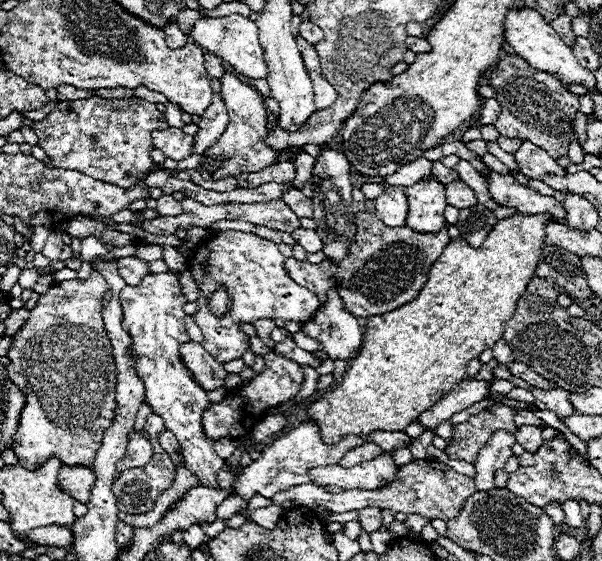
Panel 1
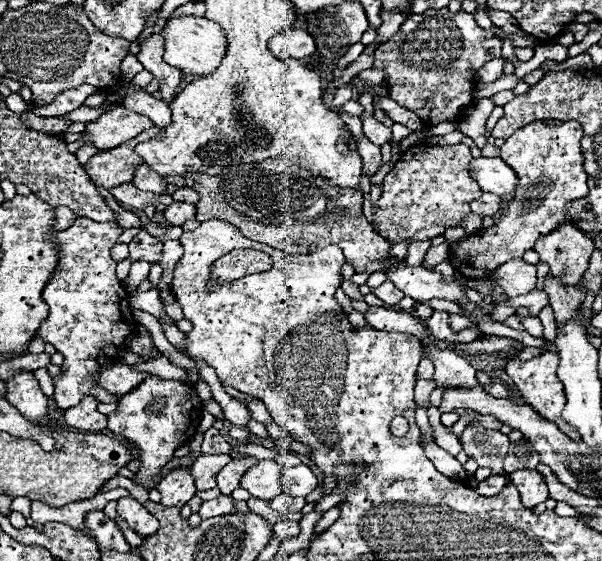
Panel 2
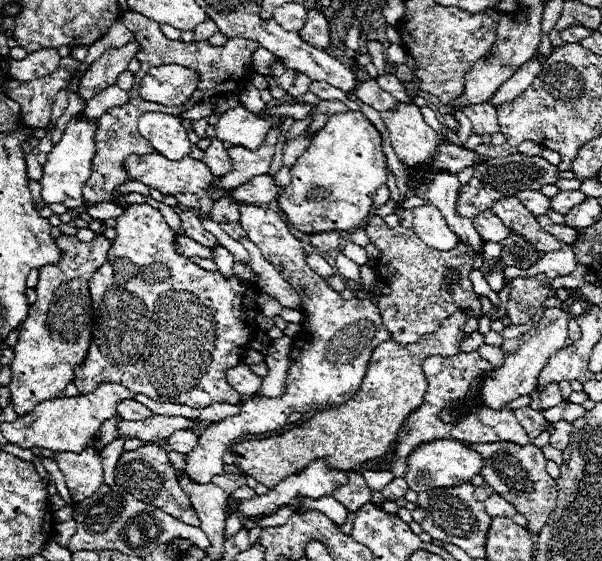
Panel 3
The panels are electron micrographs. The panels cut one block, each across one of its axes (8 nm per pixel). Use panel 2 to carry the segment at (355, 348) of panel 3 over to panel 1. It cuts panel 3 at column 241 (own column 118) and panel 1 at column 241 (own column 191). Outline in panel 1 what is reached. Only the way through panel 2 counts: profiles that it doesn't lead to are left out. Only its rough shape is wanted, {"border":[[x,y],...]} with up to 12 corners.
{"border":[[276,354],[266,368],[202,414],[210,440],[246,438],[268,408],[304,384],[298,362]]}

